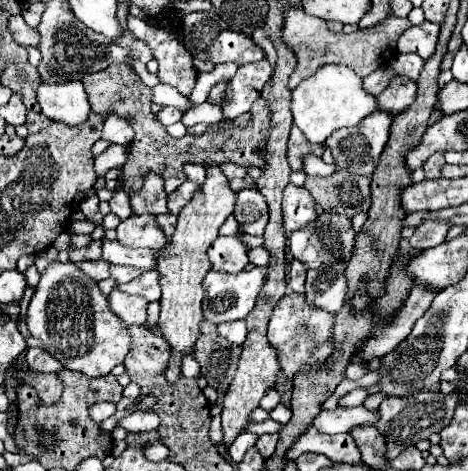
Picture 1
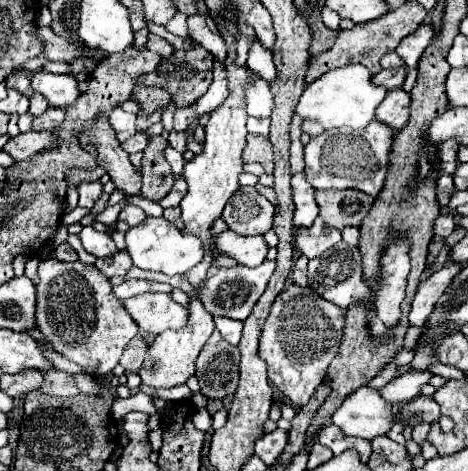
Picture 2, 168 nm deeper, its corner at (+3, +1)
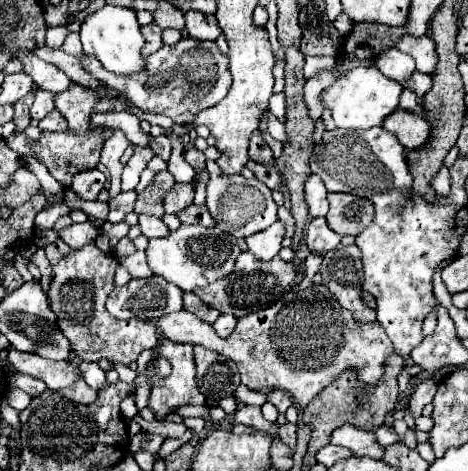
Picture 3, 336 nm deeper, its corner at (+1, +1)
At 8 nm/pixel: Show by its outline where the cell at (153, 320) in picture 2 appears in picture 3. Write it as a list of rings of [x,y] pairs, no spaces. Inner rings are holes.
[[[308,278],[292,286],[272,306],[240,318],[228,338],[220,338],[212,324],[202,322],[196,314],[186,310],[160,316],[156,328],[174,342],[204,344],[228,356],[238,364],[244,386],[250,390],[286,390],[292,394],[290,398],[298,408],[306,408],[310,400],[346,368],[356,368],[364,384],[376,384],[384,374],[386,356],[394,352],[380,322],[364,324],[354,320],[322,284],[312,284]]]

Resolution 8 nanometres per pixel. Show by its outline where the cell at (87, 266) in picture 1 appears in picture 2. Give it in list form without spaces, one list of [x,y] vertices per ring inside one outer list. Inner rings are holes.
[[[122,250],[122,252],[116,252],[114,256],[108,256],[106,260],[98,258],[96,260],[96,268],[108,278],[126,276],[128,270],[132,268],[132,260],[130,260],[130,254],[126,250]]]

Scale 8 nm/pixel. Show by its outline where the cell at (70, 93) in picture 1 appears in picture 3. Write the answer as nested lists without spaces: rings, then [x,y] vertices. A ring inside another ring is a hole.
[[[16,52],[16,56],[24,62],[24,72],[32,76],[34,84],[52,96],[66,92],[72,86],[72,80],[58,66],[36,58],[32,52]]]

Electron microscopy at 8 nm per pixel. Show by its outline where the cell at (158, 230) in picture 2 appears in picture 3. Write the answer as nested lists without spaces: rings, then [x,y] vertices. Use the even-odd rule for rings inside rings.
[[[180,226],[178,230],[170,230],[164,238],[152,238],[146,248],[146,262],[156,276],[166,278],[168,282],[180,286],[186,292],[192,292],[198,286],[206,286],[220,276],[228,276],[232,272],[232,264],[240,248],[236,246],[236,238],[228,236],[220,228],[204,228],[204,226]]]

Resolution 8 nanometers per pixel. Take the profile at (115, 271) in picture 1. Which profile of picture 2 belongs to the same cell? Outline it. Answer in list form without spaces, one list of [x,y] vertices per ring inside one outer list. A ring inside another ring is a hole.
[[[266,260],[258,268],[248,268],[248,266],[242,266],[242,264],[238,264],[234,268],[212,266],[212,268],[208,268],[208,276],[206,276],[206,280],[200,288],[191,288],[191,284],[185,275],[175,275],[169,278],[162,272],[140,270],[136,266],[128,272],[126,278],[146,278],[146,280],[154,280],[154,282],[168,283],[173,288],[183,290],[188,296],[198,298],[212,316],[226,316],[226,318],[234,318],[234,320],[246,320],[246,316],[252,312],[252,306],[258,302],[258,298],[266,290],[266,284],[268,284],[270,276],[274,274],[274,270],[276,270],[276,260]]]

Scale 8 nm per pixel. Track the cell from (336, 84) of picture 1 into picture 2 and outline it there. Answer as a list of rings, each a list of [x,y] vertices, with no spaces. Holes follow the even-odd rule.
[[[348,64],[328,70],[322,78],[306,84],[296,114],[300,114],[304,120],[320,122],[326,130],[340,126],[366,128],[374,120],[374,112],[382,104],[386,94],[386,88],[372,84],[372,72],[368,68],[362,68],[362,64]]]

